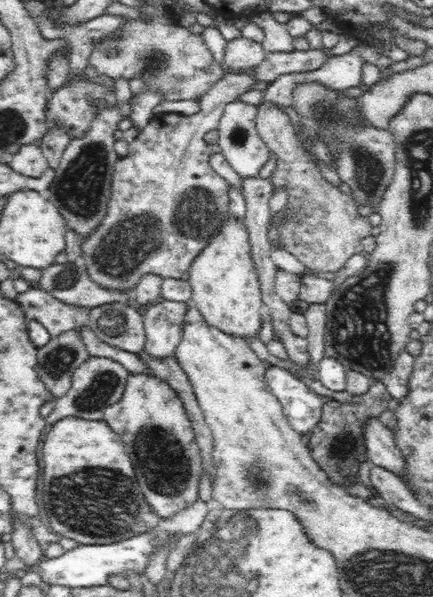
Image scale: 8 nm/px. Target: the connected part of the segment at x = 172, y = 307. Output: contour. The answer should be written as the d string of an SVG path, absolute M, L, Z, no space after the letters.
M162 300L145 310L144 329L146 342L144 351L153 358L167 358L174 354L182 337L182 322L191 301L171 302Z

